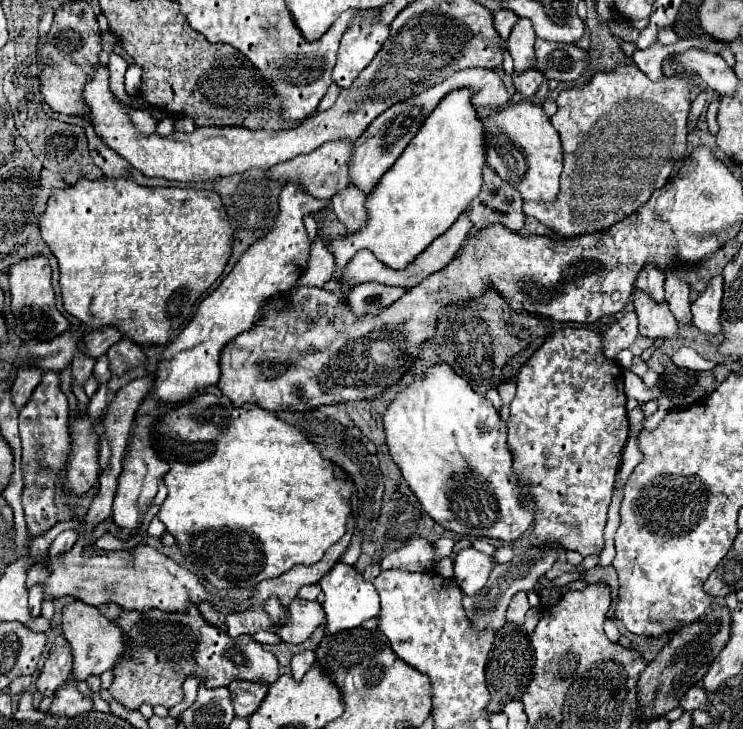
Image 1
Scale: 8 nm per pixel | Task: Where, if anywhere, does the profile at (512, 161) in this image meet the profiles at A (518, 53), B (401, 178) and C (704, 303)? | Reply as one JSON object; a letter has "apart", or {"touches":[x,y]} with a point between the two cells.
{"A":"apart","B":{"touches":[483,139]},"C":"apart"}

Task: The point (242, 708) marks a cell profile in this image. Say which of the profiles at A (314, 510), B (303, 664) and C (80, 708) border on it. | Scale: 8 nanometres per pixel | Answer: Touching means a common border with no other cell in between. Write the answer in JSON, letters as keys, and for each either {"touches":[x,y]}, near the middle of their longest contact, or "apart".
{"A":"apart","B":"apart","C":"apart"}

